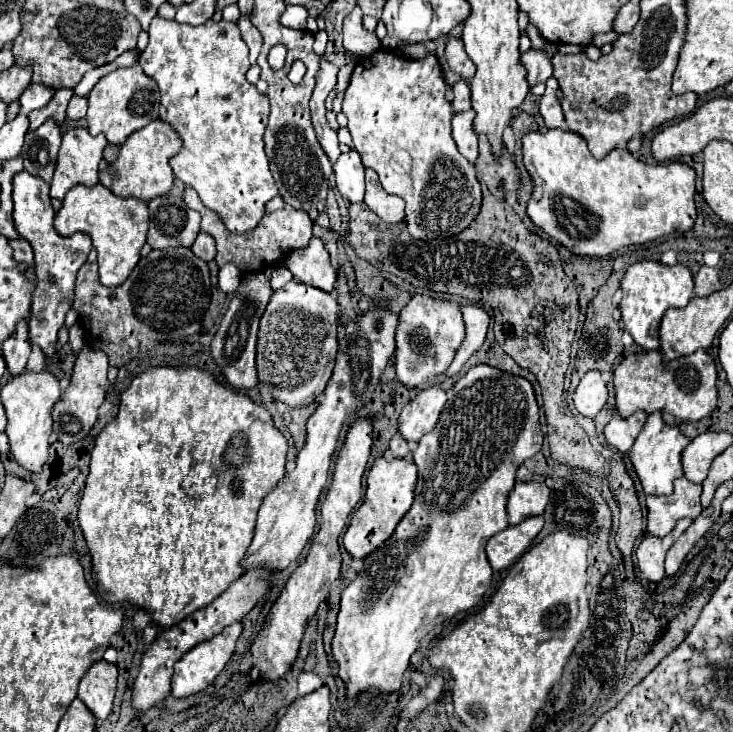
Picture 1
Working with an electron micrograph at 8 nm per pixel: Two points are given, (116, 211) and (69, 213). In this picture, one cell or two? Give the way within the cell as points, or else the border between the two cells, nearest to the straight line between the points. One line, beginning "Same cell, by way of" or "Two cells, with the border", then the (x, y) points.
Same cell, by way of (110, 205)

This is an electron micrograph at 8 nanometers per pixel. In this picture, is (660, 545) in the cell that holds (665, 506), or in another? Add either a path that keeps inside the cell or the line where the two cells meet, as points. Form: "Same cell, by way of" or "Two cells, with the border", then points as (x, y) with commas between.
Two cells, with the border (647, 533), (651, 534), (652, 536), (664, 537), (675, 528), (675, 523), (678, 522), (678, 520), (681, 520), (682, 518), (693, 519)

